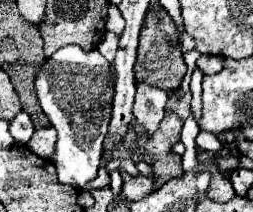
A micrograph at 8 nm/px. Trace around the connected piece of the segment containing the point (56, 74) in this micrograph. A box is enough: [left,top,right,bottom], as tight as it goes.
[34,44,112,190]

